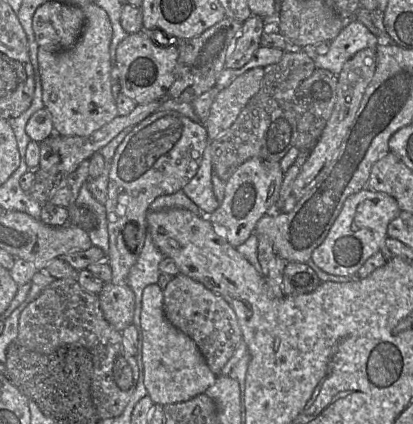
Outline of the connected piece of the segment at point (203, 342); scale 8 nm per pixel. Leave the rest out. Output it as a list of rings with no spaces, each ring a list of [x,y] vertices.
[[[179,273],[163,290],[163,308],[168,321],[196,343],[210,370],[220,375],[242,339],[236,313],[230,304],[202,283]]]

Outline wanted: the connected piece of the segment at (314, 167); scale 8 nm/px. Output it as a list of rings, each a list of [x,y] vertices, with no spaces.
[[[365,48],[354,54],[345,62],[339,75],[337,76],[336,102],[326,126],[309,157],[302,165],[301,170],[292,186],[292,195],[297,200],[301,199],[319,180],[322,171],[328,166],[339,147],[341,146],[348,130],[359,109],[363,95],[371,82],[376,64],[376,50]]]

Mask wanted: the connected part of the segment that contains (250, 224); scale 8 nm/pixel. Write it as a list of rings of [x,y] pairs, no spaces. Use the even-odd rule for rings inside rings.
[[[251,158],[242,163],[226,182],[224,199],[208,219],[233,247],[243,244],[254,233],[258,220],[272,211],[278,199],[284,173],[279,162]]]

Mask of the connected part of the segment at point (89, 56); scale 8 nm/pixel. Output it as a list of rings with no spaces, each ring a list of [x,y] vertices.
[[[95,2],[83,5],[82,10],[86,22],[74,46],[60,52],[38,48],[37,54],[44,108],[51,113],[55,133],[62,136],[88,136],[118,116],[113,92],[112,25],[109,16]]]

